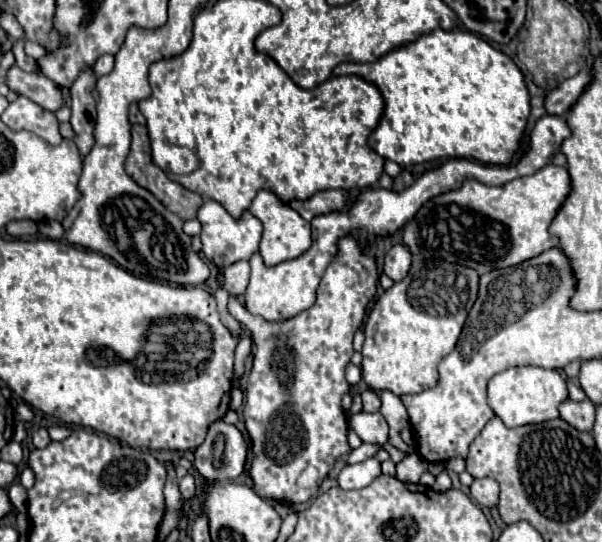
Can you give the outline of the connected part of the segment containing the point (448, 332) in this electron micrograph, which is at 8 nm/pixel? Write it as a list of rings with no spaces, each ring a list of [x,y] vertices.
[[[416,261],[410,267],[406,279],[386,289],[374,303],[364,325],[364,347],[362,347],[362,379],[374,391],[390,389],[396,395],[420,393],[438,383],[438,363],[446,357],[460,337],[464,321],[478,297],[478,273],[470,267],[448,263],[448,261]]]

